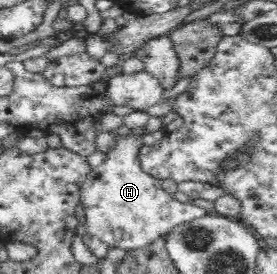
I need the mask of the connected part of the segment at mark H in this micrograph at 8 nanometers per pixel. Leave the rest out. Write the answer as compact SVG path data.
M126 125L117 129L117 133L115 148L107 153L104 163L90 171L81 186L88 235L105 242L109 248L139 249L166 238L175 226L209 214L197 205L174 199L162 188L162 180L142 170L138 163L138 150L142 148L140 135L133 134Z

